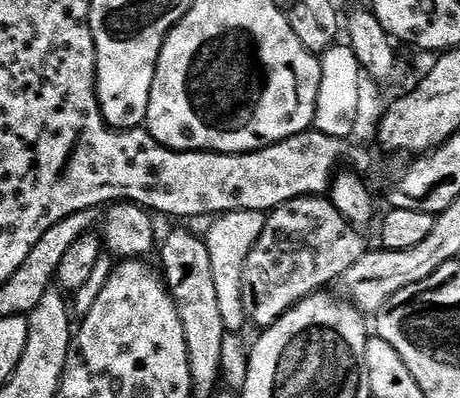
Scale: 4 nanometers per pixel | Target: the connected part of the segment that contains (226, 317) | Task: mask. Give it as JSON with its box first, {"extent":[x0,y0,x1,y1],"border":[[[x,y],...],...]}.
{"extent":[204,211,263,333],"border":[[[244,211],[235,214],[226,213],[226,216],[216,220],[214,228],[204,235],[204,242],[210,254],[210,269],[216,285],[222,326],[230,333],[240,330],[242,322],[245,324],[248,319],[242,301],[242,270],[248,261],[248,253],[252,253],[252,249],[260,237],[263,222],[261,214],[250,214]]]}

